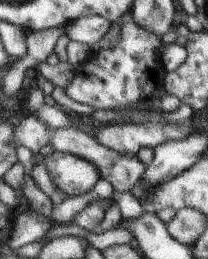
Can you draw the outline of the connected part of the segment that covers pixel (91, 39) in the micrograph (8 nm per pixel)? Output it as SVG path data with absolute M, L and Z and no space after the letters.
M87 16L68 23L65 26L65 33L69 40L86 44L95 48L99 40L103 38L112 28L112 22L102 16Z

